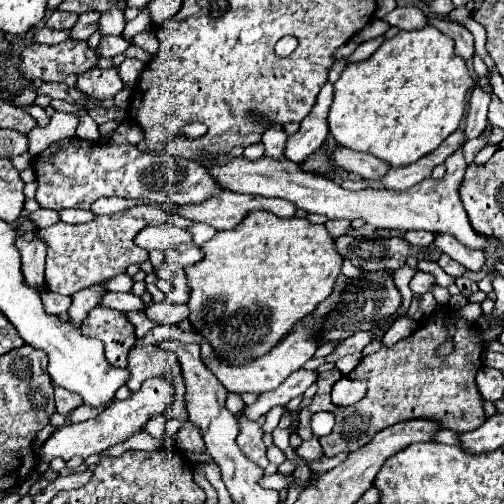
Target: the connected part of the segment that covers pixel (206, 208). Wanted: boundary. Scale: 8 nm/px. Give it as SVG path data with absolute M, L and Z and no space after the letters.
M219 192L199 204L179 206L177 214L181 214L191 222L211 224L215 230L233 230L243 220L243 216L251 210L265 210L279 218L293 218L297 208L289 200Z

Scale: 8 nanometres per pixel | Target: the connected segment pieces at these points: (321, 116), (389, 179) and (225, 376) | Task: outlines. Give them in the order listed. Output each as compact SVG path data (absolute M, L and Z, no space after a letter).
M325 84L317 96L317 102L311 110L311 114L301 122L301 128L297 134L287 138L283 156L291 162L303 162L309 154L313 154L327 138L327 108L333 100L333 86Z
M461 126L459 132L455 132L455 136L447 138L447 144L443 144L443 148L437 148L435 152L429 152L427 156L423 156L423 160L417 160L415 164L407 164L403 168L391 168L387 172L387 176L381 180L381 184L389 190L411 188L415 184L419 184L421 180L429 178L431 170L435 166L443 164L463 144L465 144L465 132L463 132L463 126Z
M303 324L295 326L295 332L287 334L287 338L277 344L267 356L261 356L259 360L253 360L251 364L243 364L243 366L227 366L227 364L219 364L219 360L211 354L211 346L207 342L201 342L201 354L207 362L207 366L211 368L211 372L219 378L219 382L223 382L223 386L233 392L233 394L245 394L245 392L253 392L253 394L263 394L267 390L277 388L291 372L299 370L309 358L313 358L315 350L319 348L319 340L315 340L315 332L311 332L309 328L303 328Z

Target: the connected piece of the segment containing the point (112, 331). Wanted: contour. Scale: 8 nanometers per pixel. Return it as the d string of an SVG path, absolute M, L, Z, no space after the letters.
M97 306L81 322L81 332L85 336L99 338L107 344L107 362L115 368L125 368L127 352L135 344L135 328L127 316L119 310Z

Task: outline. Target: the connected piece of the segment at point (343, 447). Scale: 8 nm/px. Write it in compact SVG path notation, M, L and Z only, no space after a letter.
M441 308L409 338L397 342L391 348L381 348L379 352L365 356L349 374L349 378L367 380L367 394L365 398L347 408L335 406L331 402L331 388L337 380L341 380L341 372L333 368L329 372L319 374L319 388L313 396L313 402L307 408L301 408L299 412L297 434L301 436L301 440L313 438L309 422L315 412L331 412L335 416L335 428L331 430L331 434L319 438L327 458L337 456L339 452L355 452L367 442L371 442L371 438L383 428L405 420L431 420L441 424L441 428L459 434L479 428L479 424L483 424L485 420L485 412L483 398L479 396L479 390L475 386L475 374L483 364L483 344L477 336L477 330L469 322L455 320L457 332L453 336L453 352L449 354L449 358L439 358L437 348L447 342L447 322L449 316Z

